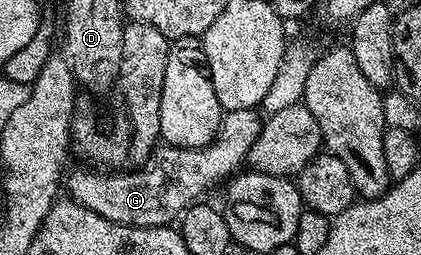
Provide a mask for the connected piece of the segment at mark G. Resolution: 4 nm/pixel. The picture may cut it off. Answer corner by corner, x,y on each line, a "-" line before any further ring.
254,108
224,111
215,136
203,148
184,150
178,146
161,144
149,155
141,167
120,172
106,172
101,168
70,169
63,182
64,189
69,189
66,191
68,197
73,201
83,204
85,208
91,208
91,212
99,212
99,216
103,216
108,222
124,226
167,226
176,223
190,206
198,200
204,199
201,197
212,186
238,173
246,165
251,152
251,144
255,144
255,140
259,136
262,121
262,115

